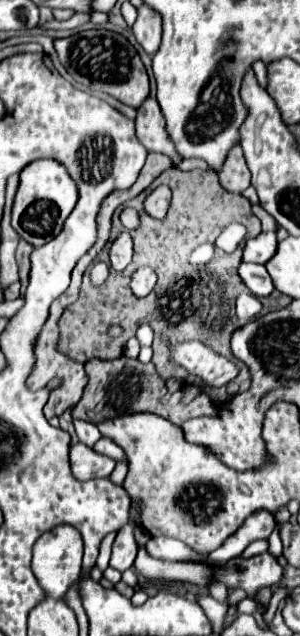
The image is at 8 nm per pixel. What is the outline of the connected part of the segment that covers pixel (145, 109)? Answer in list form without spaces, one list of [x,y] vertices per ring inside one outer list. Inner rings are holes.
[[[148,95],[146,101],[138,107],[138,115],[136,115],[136,137],[138,137],[138,141],[148,151],[156,151],[156,153],[170,155],[174,159],[174,163],[180,159],[174,153],[172,141],[166,137],[164,117],[160,113],[158,101],[152,95]]]

